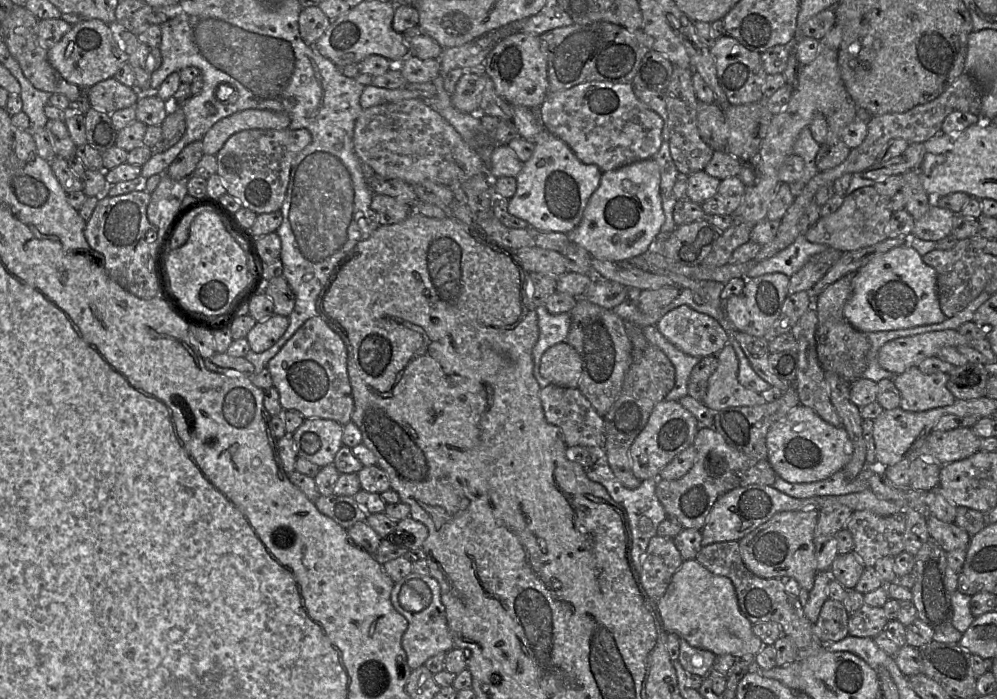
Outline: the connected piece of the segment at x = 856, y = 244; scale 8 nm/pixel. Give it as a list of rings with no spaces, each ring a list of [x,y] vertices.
[[[874,186],[859,188],[845,195],[844,202],[837,211],[821,217],[802,234],[810,242],[840,252],[850,252],[877,244],[887,239],[887,226],[893,213],[890,199],[881,195]]]

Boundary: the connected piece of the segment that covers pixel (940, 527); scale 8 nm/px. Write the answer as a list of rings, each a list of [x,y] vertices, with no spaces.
[[[927,514],[927,526],[930,538],[945,552],[966,550],[972,537],[954,522],[946,523],[929,514]]]

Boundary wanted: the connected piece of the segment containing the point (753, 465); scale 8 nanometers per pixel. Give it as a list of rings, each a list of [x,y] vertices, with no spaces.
[[[713,427],[699,429],[692,445],[696,449],[692,468],[679,479],[658,479],[655,490],[666,514],[675,517],[684,529],[701,530],[714,503],[724,493],[752,484],[772,486],[777,478],[767,459],[753,458],[731,447]]]

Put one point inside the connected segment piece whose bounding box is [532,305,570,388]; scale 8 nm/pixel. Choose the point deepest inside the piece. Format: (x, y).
(553, 328)

